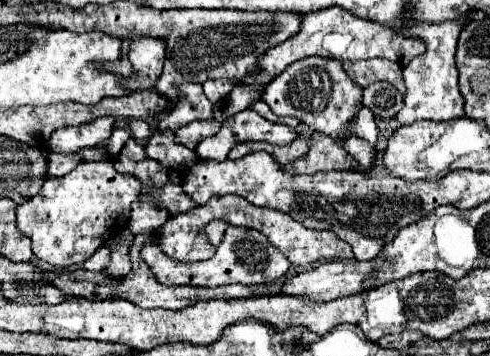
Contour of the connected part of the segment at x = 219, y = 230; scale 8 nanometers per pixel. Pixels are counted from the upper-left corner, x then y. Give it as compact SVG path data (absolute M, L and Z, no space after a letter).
M212 222L208 228L206 228L206 236L210 238L210 242L214 244L214 246L218 246L218 242L222 240L222 234L224 234L224 230L226 230L226 224L222 224L222 222Z

